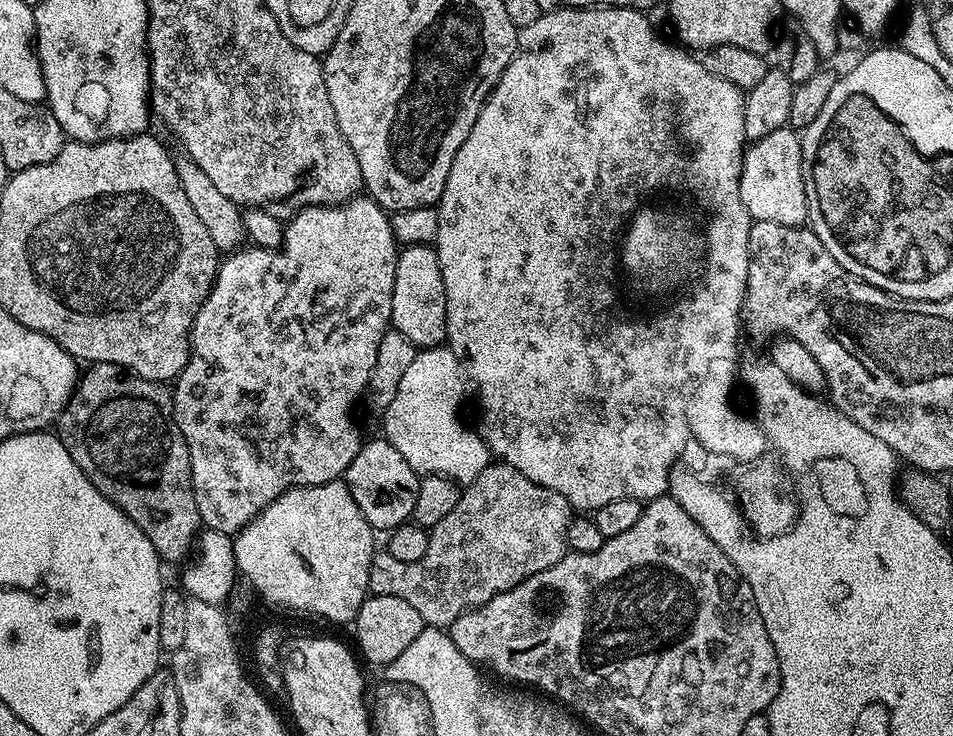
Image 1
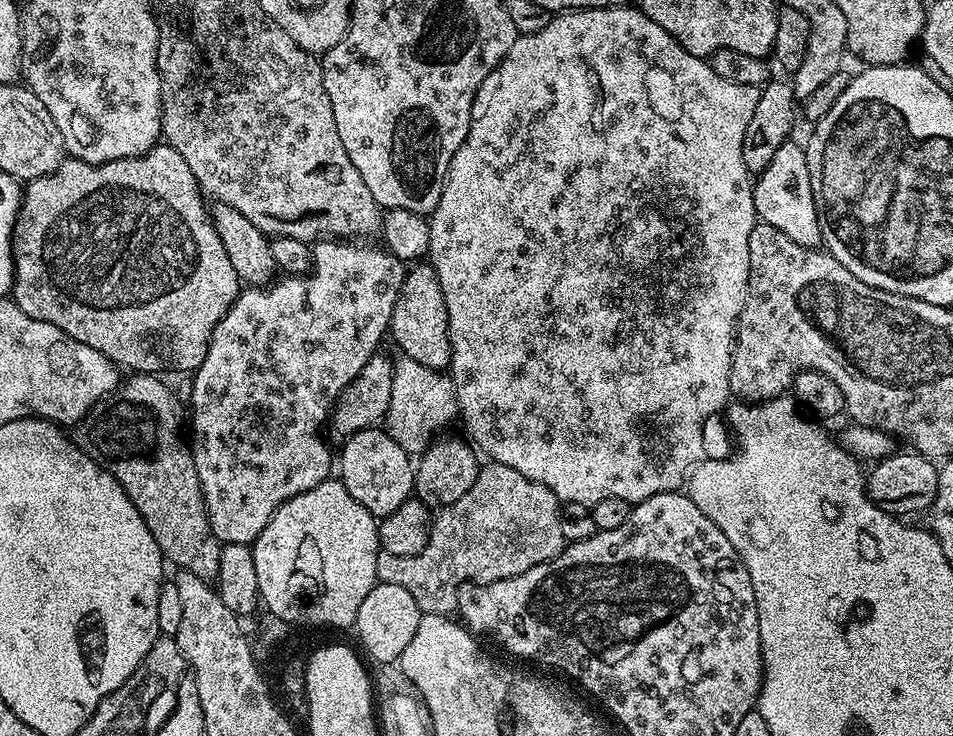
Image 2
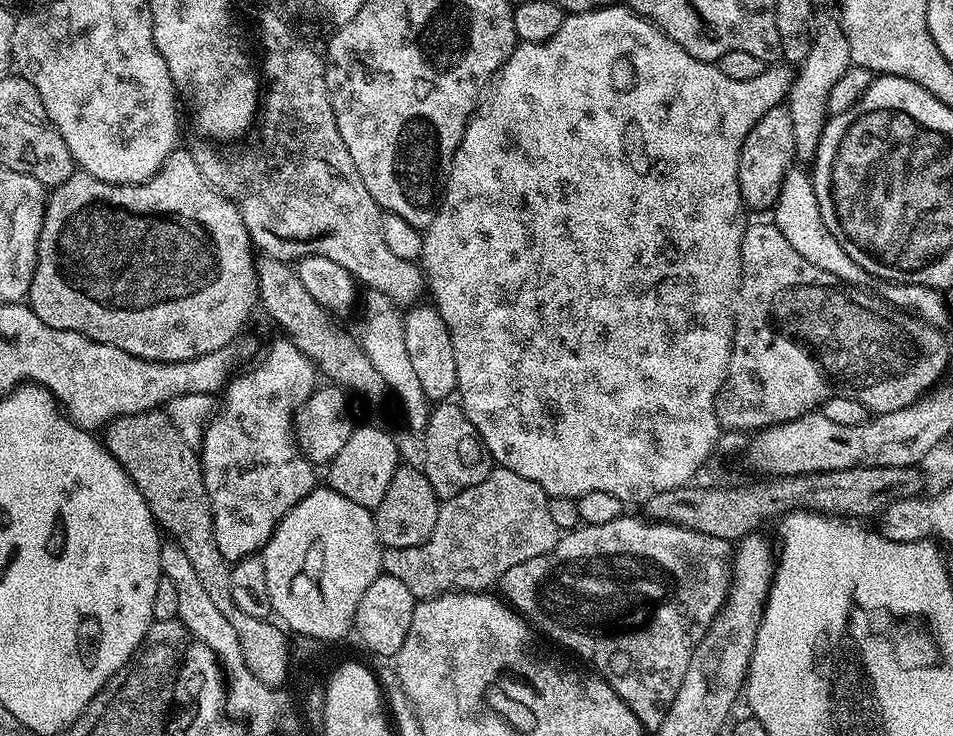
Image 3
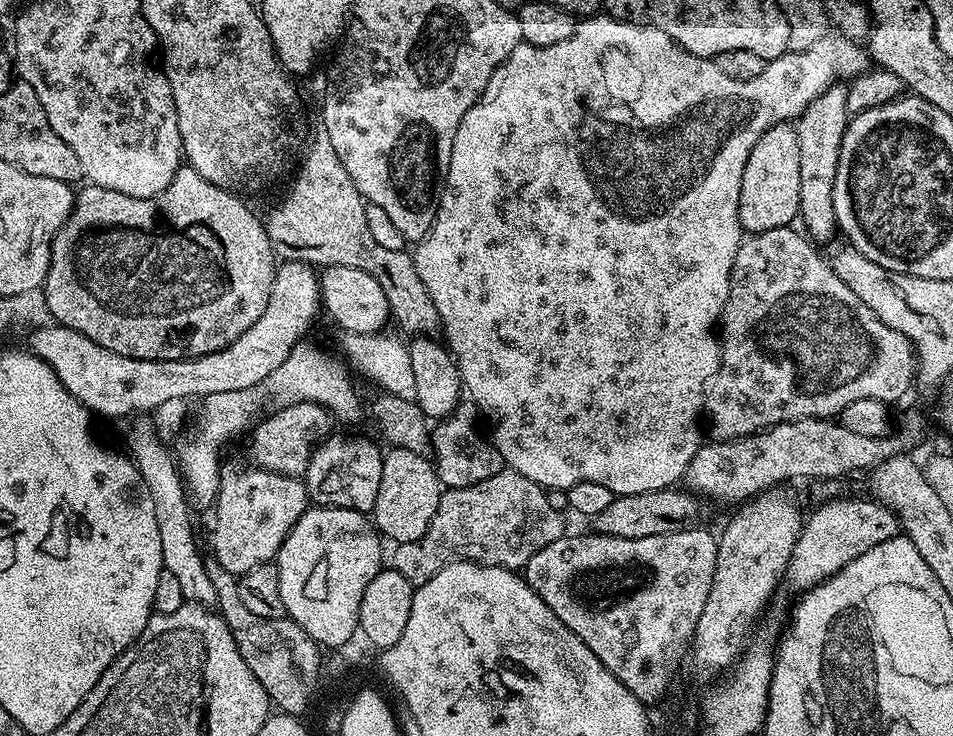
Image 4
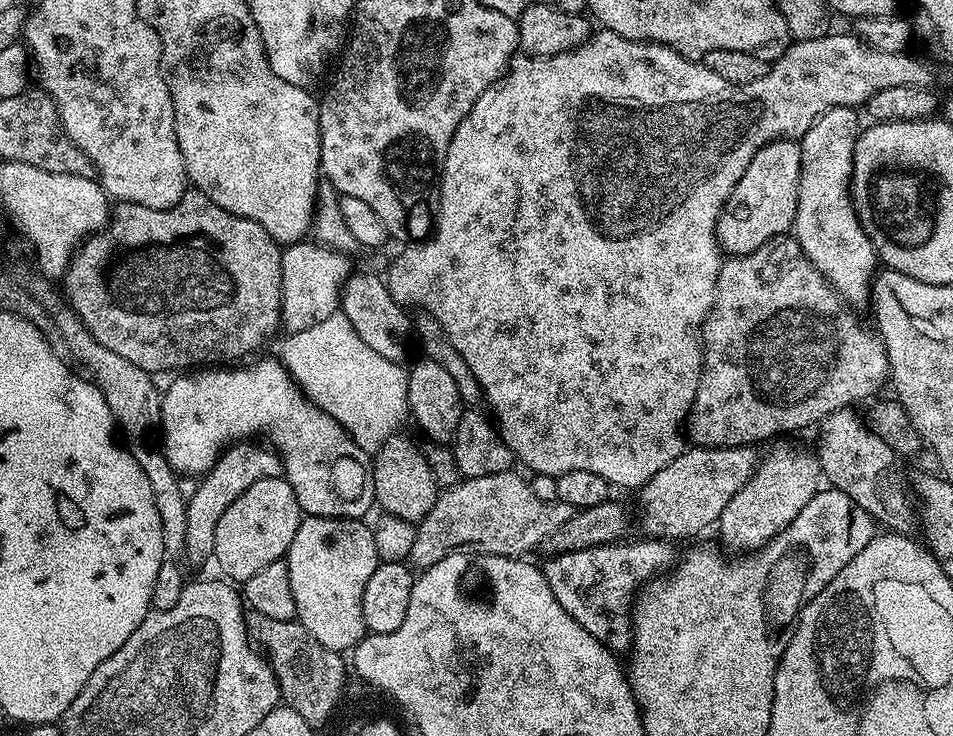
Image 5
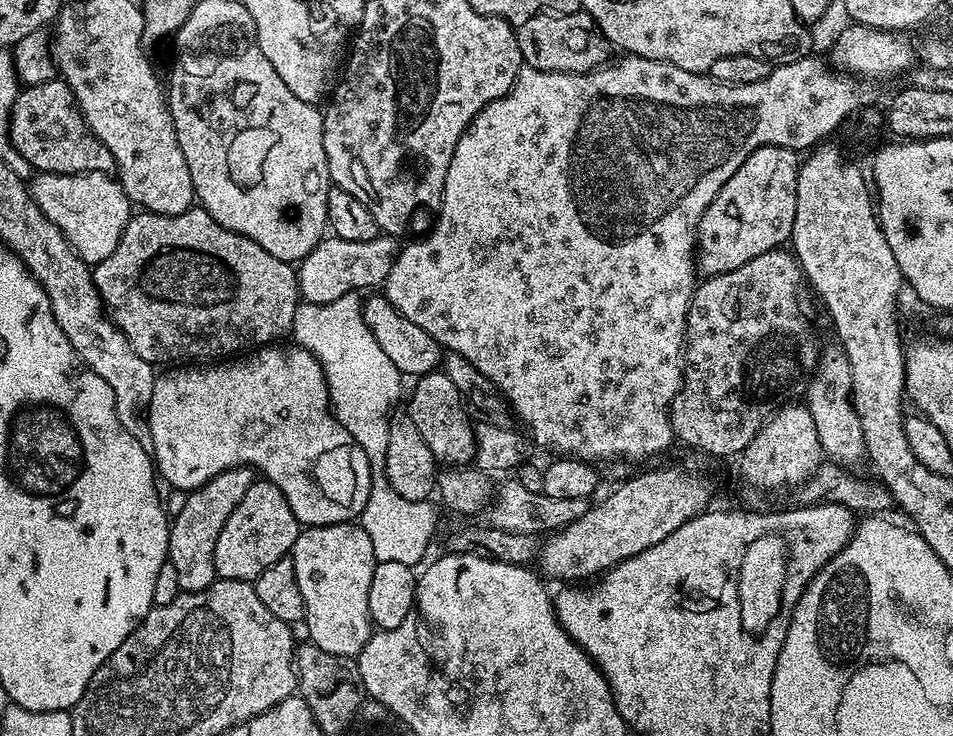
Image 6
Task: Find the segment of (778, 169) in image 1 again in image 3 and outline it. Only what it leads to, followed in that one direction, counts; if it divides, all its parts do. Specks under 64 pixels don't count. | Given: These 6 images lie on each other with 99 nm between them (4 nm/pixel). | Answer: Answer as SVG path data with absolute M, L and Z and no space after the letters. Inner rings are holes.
M799 167L789 168L782 184L782 190L776 199L774 209L776 228L782 230L782 238L786 238L786 242L790 242L790 246L794 246L794 250L798 250L798 254L802 254L806 262L810 262L810 266L818 266L818 270L826 270L826 274L834 274L841 282L853 289L859 290L859 288L866 287L870 283L868 271L858 266L858 262L854 262L854 258L846 254L838 238L834 238L830 230L826 230L820 217L820 207L818 198L814 194L812 177L805 169L803 172Z

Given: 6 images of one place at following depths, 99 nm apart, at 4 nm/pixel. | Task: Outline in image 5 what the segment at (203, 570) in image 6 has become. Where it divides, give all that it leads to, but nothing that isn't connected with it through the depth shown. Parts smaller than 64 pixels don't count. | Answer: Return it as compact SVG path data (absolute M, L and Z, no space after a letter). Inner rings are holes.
M237 442L225 448L216 460L216 464L197 483L196 493L188 497L186 510L186 542L183 555L188 556L192 564L200 564L203 560L211 561L214 550L214 534L218 531L218 518L226 514L230 502L234 498L242 498L254 482L262 478L278 478L284 474L284 463L280 461L280 453L264 442Z

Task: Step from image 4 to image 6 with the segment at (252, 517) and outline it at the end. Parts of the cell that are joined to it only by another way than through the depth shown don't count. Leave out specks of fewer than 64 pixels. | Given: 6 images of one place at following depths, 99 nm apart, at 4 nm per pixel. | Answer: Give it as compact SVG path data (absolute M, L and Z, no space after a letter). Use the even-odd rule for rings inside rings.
M257 479L256 483L250 486L250 490L246 490L246 498L242 498L242 502L234 506L234 514L226 518L222 534L218 534L214 546L217 577L221 580L255 582L258 574L266 570L266 566L274 566L278 558L291 553L301 531L300 520L294 518L294 510L290 510L286 494L282 494L282 490L278 490L278 486L274 486L269 480Z

